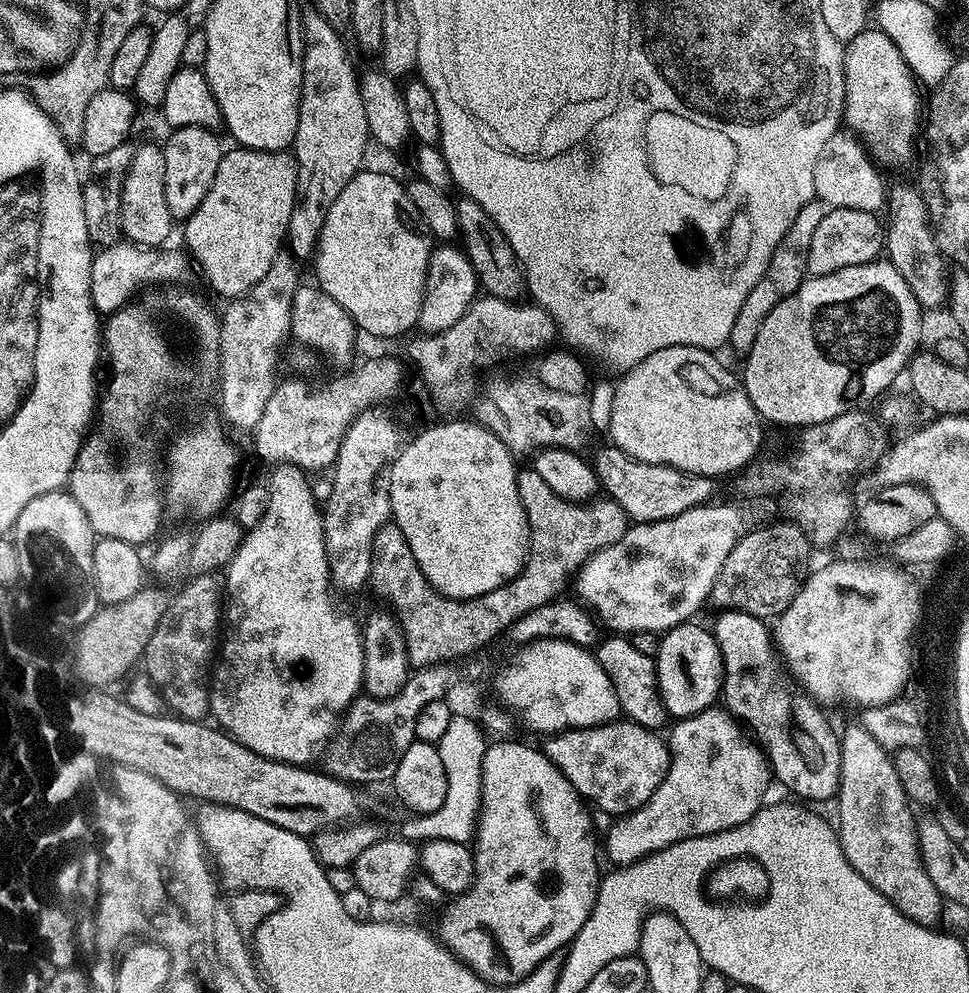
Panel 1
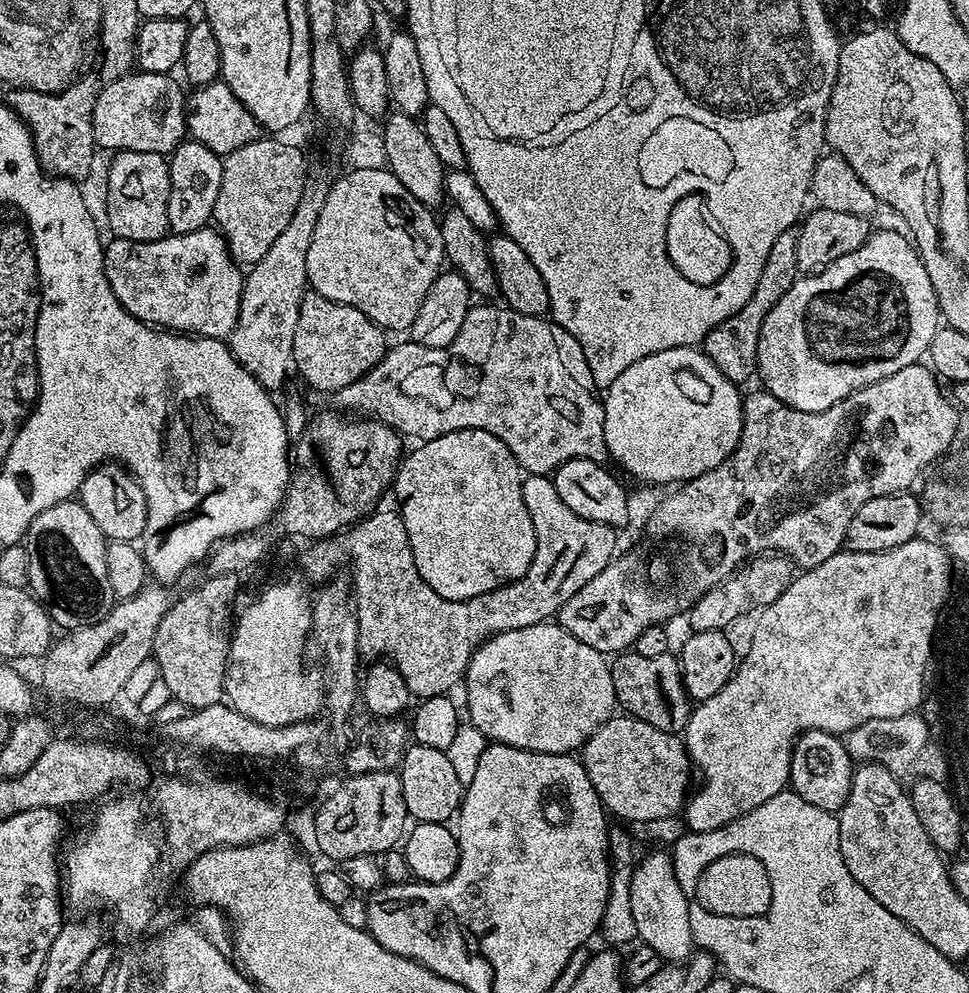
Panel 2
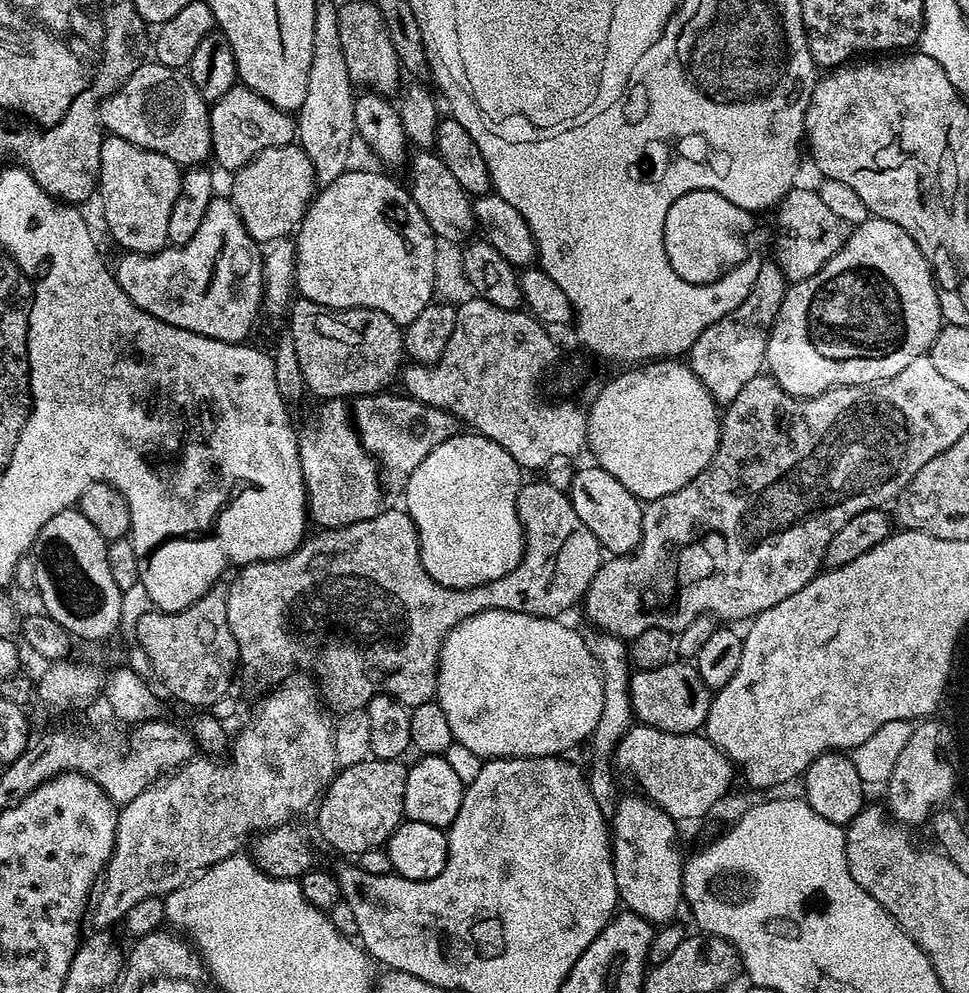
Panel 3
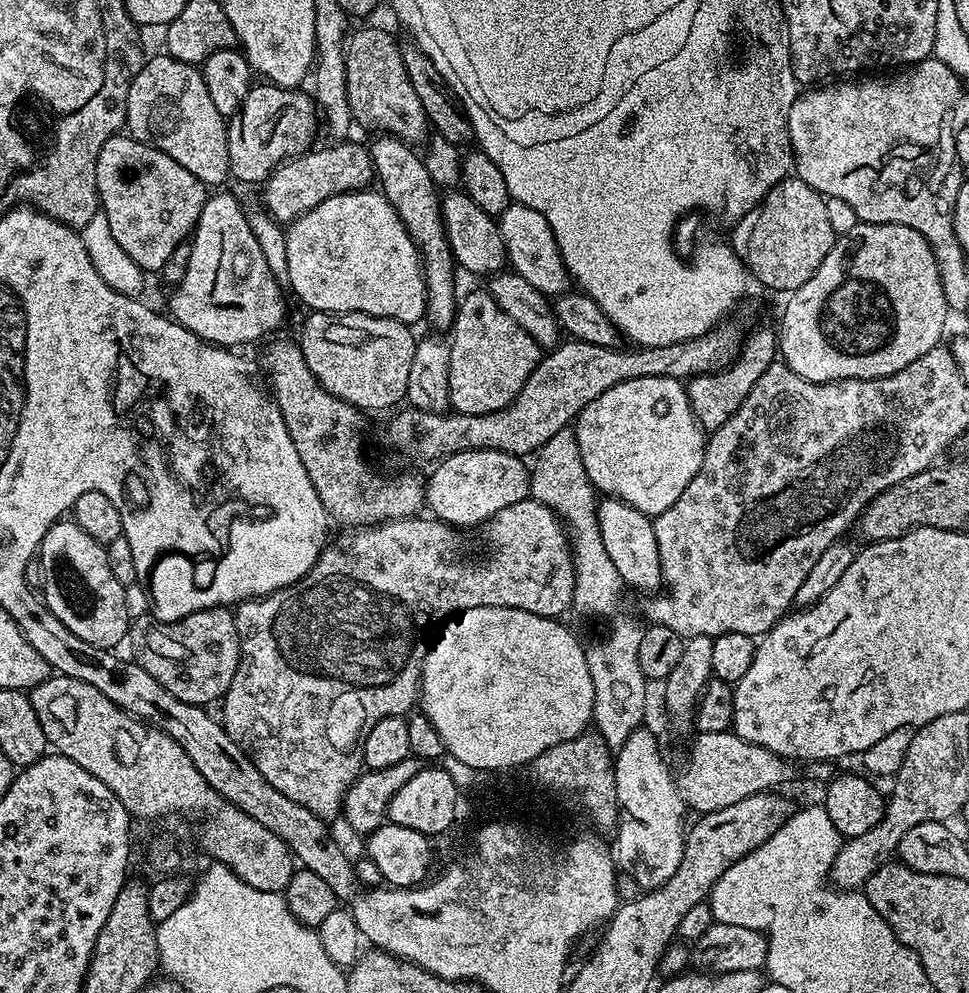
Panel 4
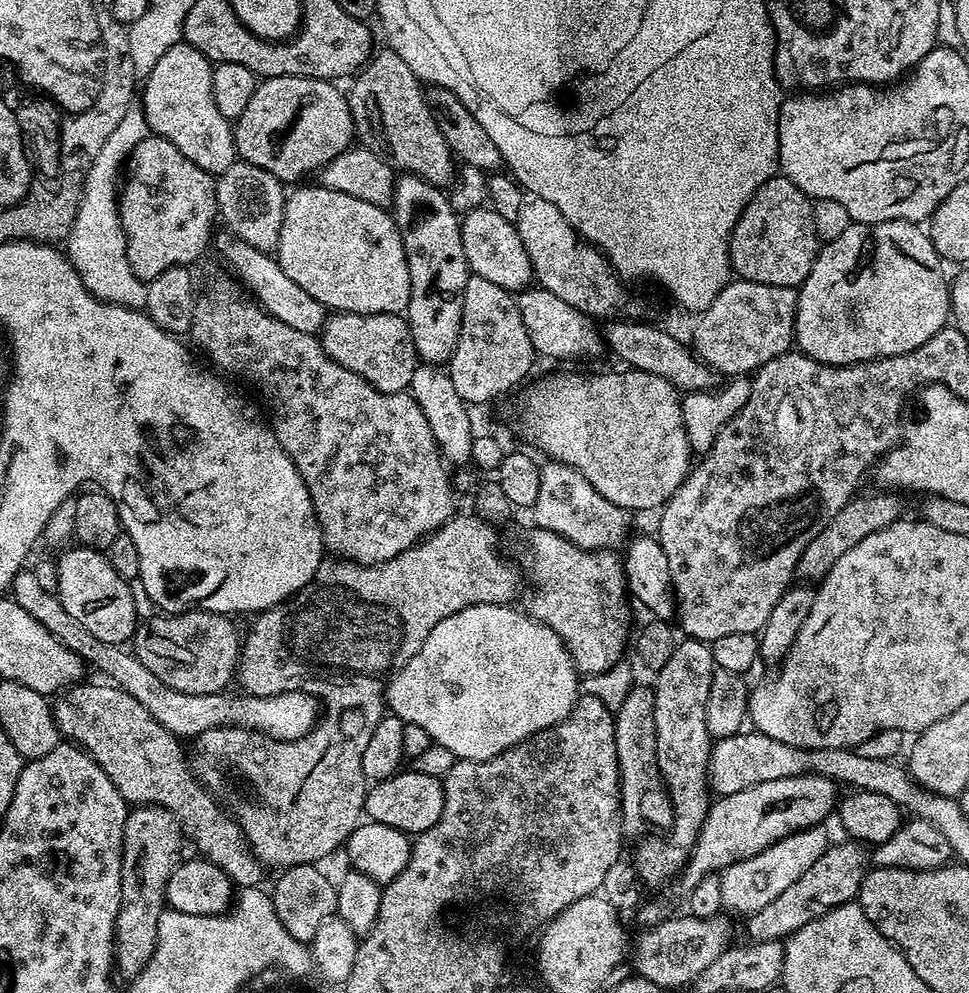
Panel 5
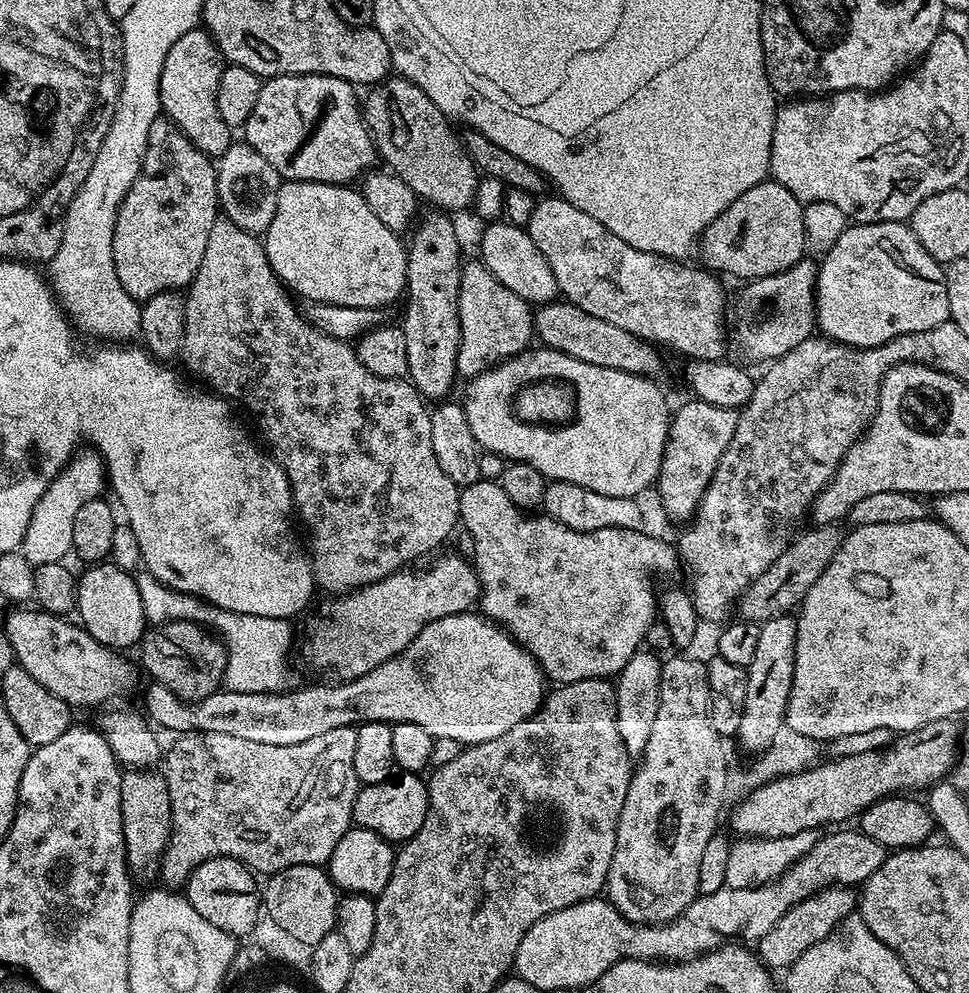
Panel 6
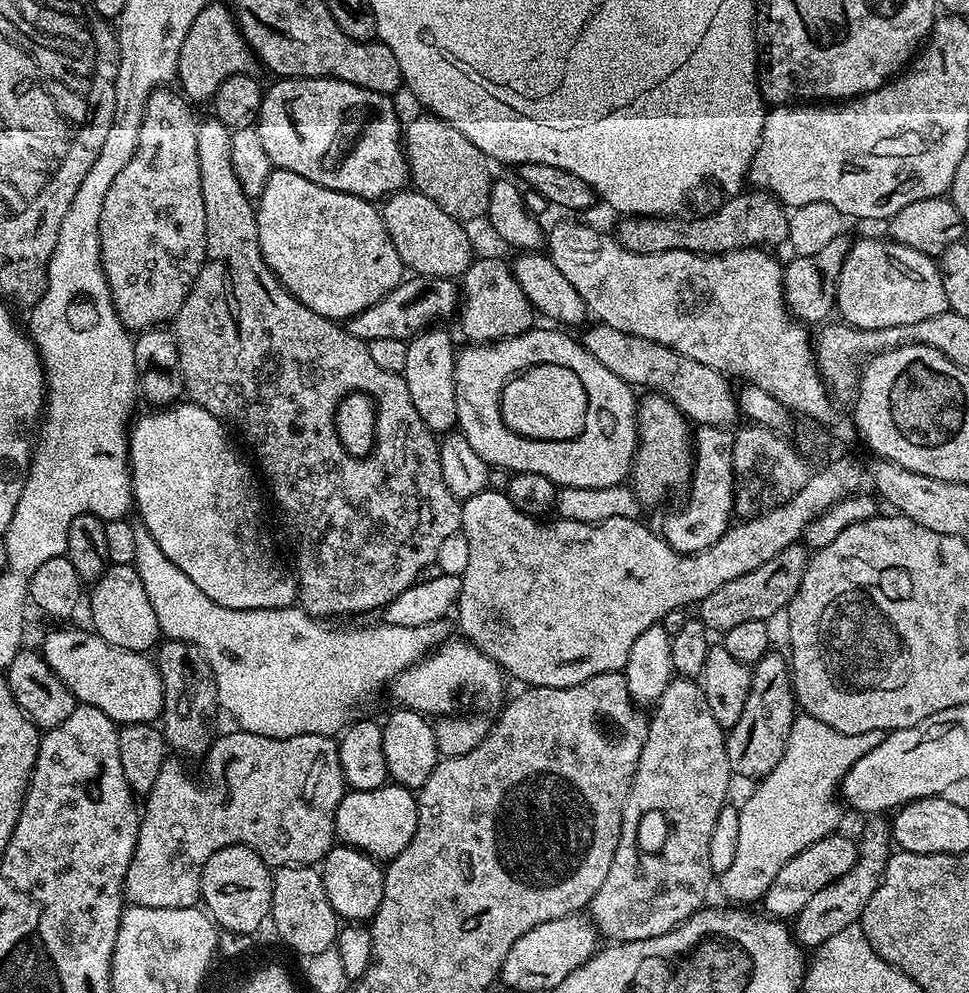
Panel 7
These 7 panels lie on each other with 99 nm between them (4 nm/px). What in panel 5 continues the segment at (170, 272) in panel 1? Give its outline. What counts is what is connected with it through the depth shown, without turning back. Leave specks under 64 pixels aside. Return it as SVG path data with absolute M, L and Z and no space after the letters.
M227 239L221 242L220 252L228 259L229 266L237 272L235 275L239 283L251 293L256 303L268 315L278 318L278 322L284 322L294 330L302 330L302 334L316 336L323 329L326 319L324 304L316 298L310 298L310 294L306 294L306 290L302 290L302 286L298 286L298 282L294 282L294 278L290 278L286 270L282 270L280 261L269 253L259 252L242 240Z

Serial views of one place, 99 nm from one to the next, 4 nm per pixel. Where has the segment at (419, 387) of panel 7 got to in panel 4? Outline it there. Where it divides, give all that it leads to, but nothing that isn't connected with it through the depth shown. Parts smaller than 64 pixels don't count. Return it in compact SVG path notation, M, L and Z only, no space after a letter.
M387 134L377 135L375 139L376 141L370 144L375 183L390 202L390 206L394 206L394 210L402 218L410 238L416 243L416 248L420 252L420 262L424 266L426 286L424 315L427 323L432 323L436 328L451 329L458 303L458 291L456 292L458 265L452 258L450 242L446 238L440 213L442 198L438 193L438 187L431 180L421 153L413 145L405 143L397 136Z

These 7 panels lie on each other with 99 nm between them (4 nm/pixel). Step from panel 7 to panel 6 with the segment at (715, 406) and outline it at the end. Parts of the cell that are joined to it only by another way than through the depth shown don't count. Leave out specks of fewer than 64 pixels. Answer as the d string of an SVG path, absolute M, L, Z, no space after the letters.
M567 302L541 304L535 309L534 336L543 347L570 354L570 358L578 358L578 362L590 362L590 366L606 366L606 370L622 370L635 376L659 377L660 356L655 343L613 326L606 318L594 318L594 314L586 314L586 310Z

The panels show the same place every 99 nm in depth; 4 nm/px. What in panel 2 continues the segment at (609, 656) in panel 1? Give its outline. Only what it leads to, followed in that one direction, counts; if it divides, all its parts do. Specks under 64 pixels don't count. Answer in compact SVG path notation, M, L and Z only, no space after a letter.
M634 650L621 652L611 661L610 667L617 705L627 715L650 722L650 726L658 726L663 732L683 733L693 705L684 689L679 659L671 651L654 658L642 658L642 654Z

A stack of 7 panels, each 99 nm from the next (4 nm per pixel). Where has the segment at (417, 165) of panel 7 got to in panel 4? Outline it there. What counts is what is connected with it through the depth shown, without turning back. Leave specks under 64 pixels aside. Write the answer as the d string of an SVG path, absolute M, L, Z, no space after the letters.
M360 28L347 37L344 45L345 86L349 100L351 119L364 128L373 128L373 133L397 136L405 143L416 146L427 141L430 125L418 102L418 93L414 90L410 77L406 75L406 66L402 62L400 44L384 28Z

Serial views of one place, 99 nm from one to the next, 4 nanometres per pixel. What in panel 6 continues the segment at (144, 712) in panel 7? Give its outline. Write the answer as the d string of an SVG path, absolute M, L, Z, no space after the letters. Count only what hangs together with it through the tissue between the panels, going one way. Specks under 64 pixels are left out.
M20 606L17 612L10 613L2 630L12 647L15 663L46 686L50 694L79 710L116 700L135 686L136 672L124 657L127 655L100 644L79 623L71 624L71 619L28 607L32 606Z

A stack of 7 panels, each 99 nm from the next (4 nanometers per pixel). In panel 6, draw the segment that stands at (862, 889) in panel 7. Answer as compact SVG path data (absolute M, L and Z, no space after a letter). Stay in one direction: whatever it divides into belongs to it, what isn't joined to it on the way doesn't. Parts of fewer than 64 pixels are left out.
M851 887L823 888L812 896L807 896L790 910L786 910L786 914L782 914L778 922L774 922L774 930L770 930L770 934L766 934L758 942L758 955L769 969L786 970L794 962L798 962L798 958L802 958L802 954L806 954L806 950L814 946L814 942L820 942L822 938L830 935L839 924L844 923L857 911L857 908L858 896Z

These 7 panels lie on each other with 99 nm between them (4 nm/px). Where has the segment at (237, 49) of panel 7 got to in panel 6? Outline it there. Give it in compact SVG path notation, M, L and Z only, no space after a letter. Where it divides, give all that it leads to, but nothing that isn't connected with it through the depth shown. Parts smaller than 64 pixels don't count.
M197 26L174 46L170 46L170 54L166 54L166 62L162 65L160 79L160 107L163 115L176 125L176 129L190 142L194 142L203 152L211 153L212 120L214 124L214 101L218 90L218 78L222 78L226 61L220 55L210 34L203 27Z

